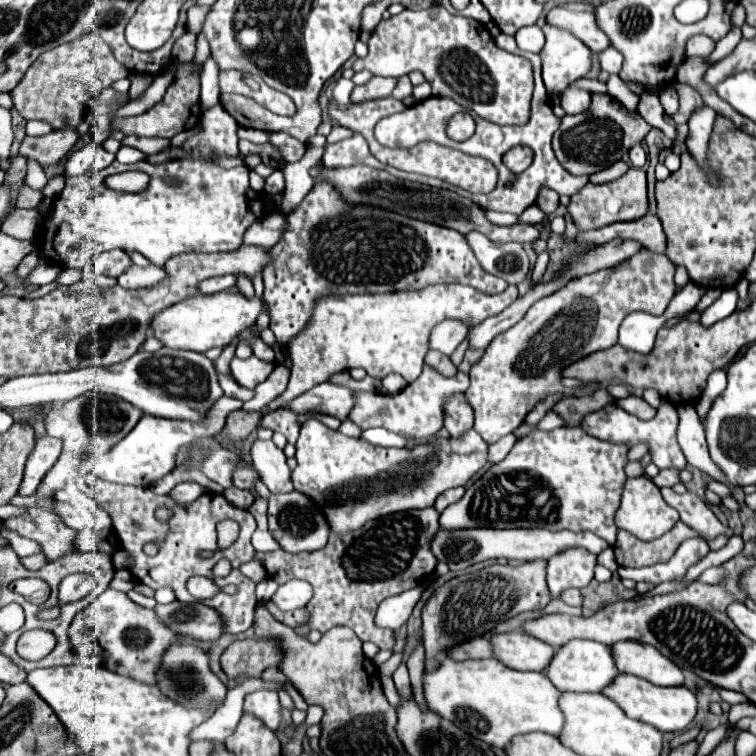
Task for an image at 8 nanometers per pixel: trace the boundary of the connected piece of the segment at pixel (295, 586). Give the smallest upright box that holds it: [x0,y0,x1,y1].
[272,580,312,612]

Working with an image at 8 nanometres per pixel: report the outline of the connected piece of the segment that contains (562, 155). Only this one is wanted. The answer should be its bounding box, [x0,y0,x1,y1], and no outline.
[554,92,652,176]

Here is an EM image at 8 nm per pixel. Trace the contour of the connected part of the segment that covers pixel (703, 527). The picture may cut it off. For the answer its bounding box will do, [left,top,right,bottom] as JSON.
[660,488,734,538]

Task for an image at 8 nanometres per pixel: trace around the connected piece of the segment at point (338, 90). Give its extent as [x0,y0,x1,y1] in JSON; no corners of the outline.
[332,78,354,106]

